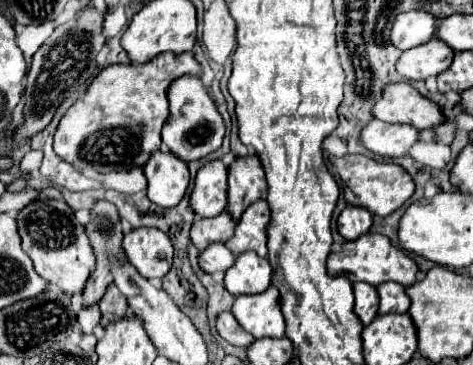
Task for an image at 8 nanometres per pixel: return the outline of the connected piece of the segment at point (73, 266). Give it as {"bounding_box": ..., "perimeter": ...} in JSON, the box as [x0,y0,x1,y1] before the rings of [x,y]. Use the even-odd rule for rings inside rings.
{"bounding_box":[17,200,95,294],"perimeter":[[[33,200],[17,214],[17,228],[23,240],[23,250],[33,260],[39,276],[43,276],[49,284],[57,286],[67,294],[83,292],[85,280],[89,278],[89,272],[93,272],[95,268],[95,256],[83,224],[75,220],[73,210],[67,206],[65,200]]]}

